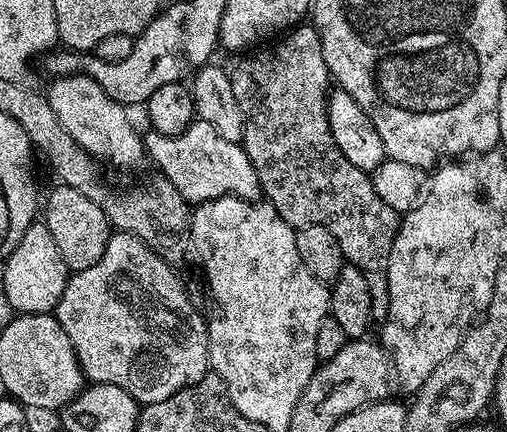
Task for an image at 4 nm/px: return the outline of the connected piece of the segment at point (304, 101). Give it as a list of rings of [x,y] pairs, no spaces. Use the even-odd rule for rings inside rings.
[[[303,26],[288,30],[270,45],[260,46],[251,53],[256,55],[230,68],[233,97],[237,97],[237,105],[241,105],[243,110],[242,145],[249,161],[253,161],[253,169],[257,169],[260,192],[266,202],[273,204],[275,211],[285,217],[287,224],[296,229],[305,225],[325,225],[325,229],[337,237],[337,245],[341,245],[344,260],[365,273],[365,281],[369,281],[373,296],[371,318],[381,325],[387,319],[389,309],[389,253],[397,237],[401,215],[385,201],[381,201],[381,197],[377,197],[371,175],[357,169],[357,165],[349,165],[341,149],[337,149],[327,116],[327,97],[333,87],[331,70],[325,63],[319,32],[314,26]]]

